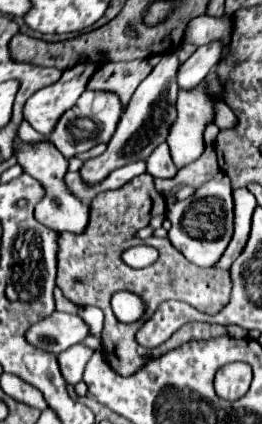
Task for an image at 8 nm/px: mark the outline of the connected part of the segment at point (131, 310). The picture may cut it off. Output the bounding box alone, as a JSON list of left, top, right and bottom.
[112,291,144,323]

